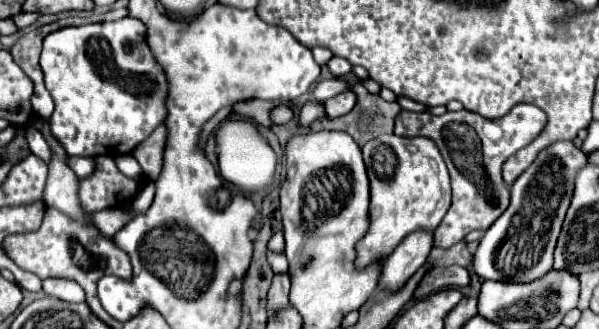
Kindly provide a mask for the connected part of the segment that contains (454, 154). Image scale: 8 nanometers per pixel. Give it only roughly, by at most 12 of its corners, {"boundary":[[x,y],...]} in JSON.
{"boundary":[[518,104],[484,136],[470,110],[406,112],[394,134],[436,142],[452,206],[434,230],[450,248],[510,204],[502,164],[546,126]]}

